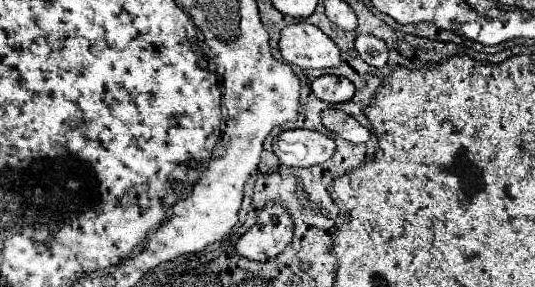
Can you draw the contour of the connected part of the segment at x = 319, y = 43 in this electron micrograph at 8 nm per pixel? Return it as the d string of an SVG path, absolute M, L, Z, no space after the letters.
M310 23L284 27L278 47L288 63L302 69L326 69L340 65L340 49L336 43Z

